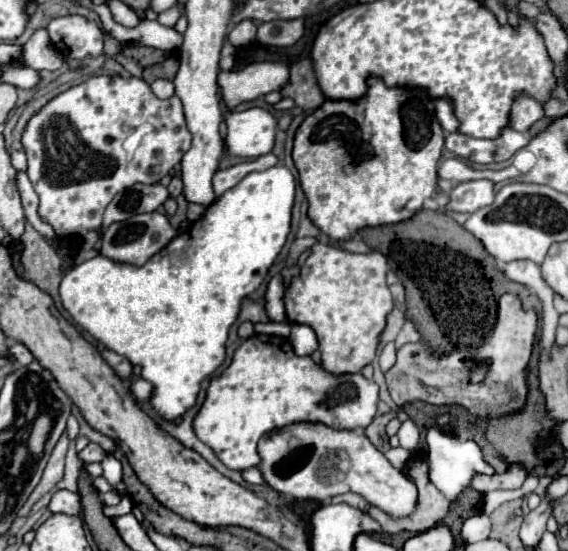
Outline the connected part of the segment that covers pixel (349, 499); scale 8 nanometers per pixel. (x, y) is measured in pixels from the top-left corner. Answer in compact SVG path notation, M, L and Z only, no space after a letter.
M343 493L343 495L337 495L337 497L331 499L331 503L347 503L347 505L351 505L351 507L355 507L355 509L361 509L361 511L365 511L365 509L369 507L367 501L365 501L361 495L357 495L357 493Z

